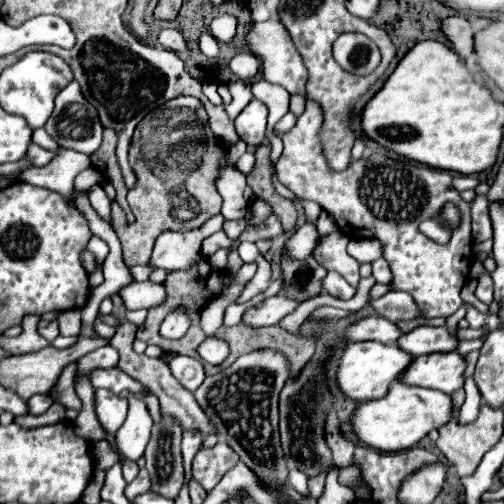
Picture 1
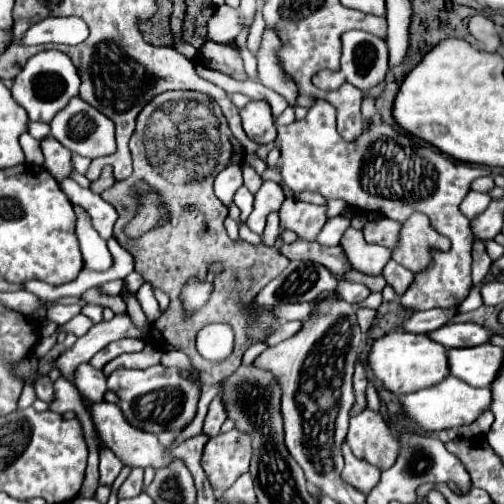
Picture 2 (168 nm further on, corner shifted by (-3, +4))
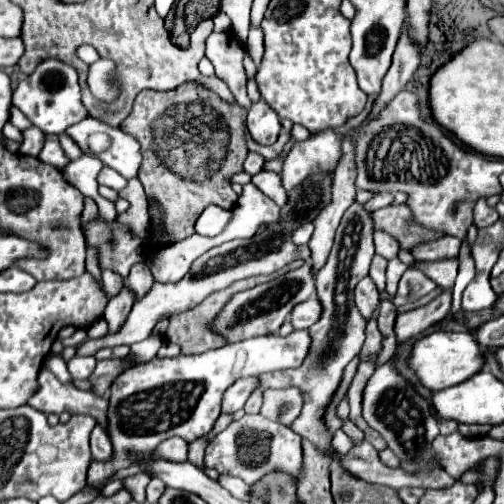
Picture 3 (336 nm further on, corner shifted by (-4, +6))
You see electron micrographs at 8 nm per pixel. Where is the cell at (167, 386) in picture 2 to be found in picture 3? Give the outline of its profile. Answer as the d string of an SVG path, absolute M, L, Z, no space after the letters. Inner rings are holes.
M294 330L284 338L278 334L250 338L196 356L180 354L174 358L152 358L150 362L124 370L110 388L108 434L114 444L114 458L110 462L92 460L88 468L88 484L104 482L116 470L130 466L130 454L146 456L166 438L180 436L186 442L192 442L208 434L220 416L220 400L230 384L240 376L296 368L306 358L308 346L308 332Z

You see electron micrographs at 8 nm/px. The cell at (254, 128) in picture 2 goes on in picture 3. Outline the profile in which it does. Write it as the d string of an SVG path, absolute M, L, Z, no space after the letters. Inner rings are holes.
M262 100L252 104L252 108L248 110L246 126L258 144L274 144L280 134L278 114L274 114L274 110L270 110L270 106L266 106L266 102Z

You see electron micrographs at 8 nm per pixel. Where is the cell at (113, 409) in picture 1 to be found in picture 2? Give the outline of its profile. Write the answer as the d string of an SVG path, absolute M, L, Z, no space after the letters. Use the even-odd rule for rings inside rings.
M83 362L83 364L77 366L75 376L73 376L73 384L89 400L103 400L103 394L107 392L103 372L93 368L89 362Z

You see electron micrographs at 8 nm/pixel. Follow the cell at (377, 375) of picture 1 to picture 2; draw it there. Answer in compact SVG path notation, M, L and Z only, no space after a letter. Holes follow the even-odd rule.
M393 332L379 338L369 354L369 366L373 368L375 378L395 394L409 394L423 388L431 388L449 376L447 348L431 340L427 334Z

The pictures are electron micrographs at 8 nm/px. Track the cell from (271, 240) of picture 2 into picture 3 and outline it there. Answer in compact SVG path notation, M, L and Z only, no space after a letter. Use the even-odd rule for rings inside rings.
M262 170L262 172L258 172L258 174L254 174L252 176L252 184L260 190L260 192L264 192L270 200L274 200L280 208L282 206L286 206L286 192L282 190L282 184L280 184L280 176L276 174L276 172L272 172L272 170Z

